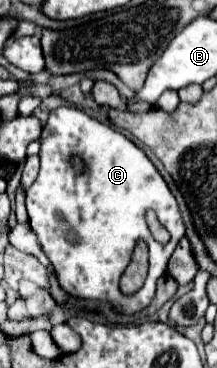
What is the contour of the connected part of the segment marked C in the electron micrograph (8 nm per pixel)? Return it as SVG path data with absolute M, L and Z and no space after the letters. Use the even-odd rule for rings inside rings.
M58 107L50 113L40 145L40 173L26 191L26 209L30 227L54 265L62 291L70 297L108 301L122 315L146 309L154 301L156 281L164 275L172 251L184 237L182 215L166 181L128 137L76 107ZM72 153L84 155L88 173L72 169L68 163ZM146 209L156 211L160 223L168 229L170 241L166 245L152 237L144 221ZM136 239L148 243L150 269L144 285L136 293L124 295L120 291L120 277L130 263Z

